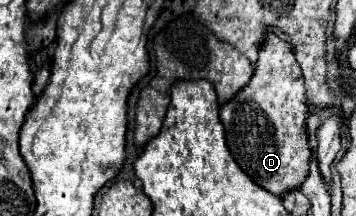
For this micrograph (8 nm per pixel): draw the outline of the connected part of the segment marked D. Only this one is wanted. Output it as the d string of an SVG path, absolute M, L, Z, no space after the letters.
M267 32L253 78L221 106L221 122L225 126L227 146L239 166L259 182L259 186L277 196L299 188L307 176L311 160L311 144L305 128L307 114L303 74L295 60L293 46L279 40L273 32Z

